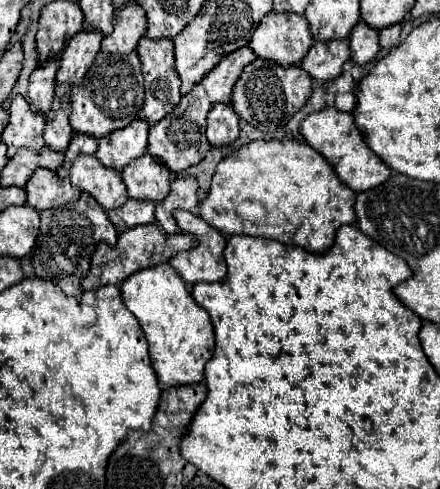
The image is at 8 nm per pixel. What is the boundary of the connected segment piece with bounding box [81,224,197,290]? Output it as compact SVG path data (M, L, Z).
M141 224L141 226L129 228L129 230L119 234L115 246L109 246L105 242L97 244L97 248L91 256L91 268L89 268L87 276L81 280L81 290L95 290L95 288L105 286L105 284L121 286L121 282L127 276L131 276L133 272L149 268L149 266L157 266L161 262L169 262L169 258L173 254L189 250L195 244L197 244L197 240L195 240L193 234L185 234L185 232L165 234L155 224Z

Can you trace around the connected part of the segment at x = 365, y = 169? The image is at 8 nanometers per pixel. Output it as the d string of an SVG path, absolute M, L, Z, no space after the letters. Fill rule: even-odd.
M325 108L325 110L313 112L301 122L299 132L305 138L305 142L311 148L315 148L333 166L341 182L355 192L365 192L369 188L375 188L381 182L385 182L391 174L391 170L379 160L379 156L375 156L371 148L365 144L365 140L361 138L353 122L353 116L347 112L341 112L337 108Z

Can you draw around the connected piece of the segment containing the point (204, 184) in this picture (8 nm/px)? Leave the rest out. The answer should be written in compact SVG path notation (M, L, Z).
M209 152L209 156L203 162L195 164L193 168L189 168L185 176L193 176L199 182L199 194L201 194L201 198L205 198L205 194L209 192L211 176L213 176L213 170L211 170L211 152Z

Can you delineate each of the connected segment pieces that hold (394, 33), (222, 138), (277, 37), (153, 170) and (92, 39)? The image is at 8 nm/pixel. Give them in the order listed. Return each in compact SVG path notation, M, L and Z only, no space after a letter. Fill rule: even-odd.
M397 22L397 24L391 24L383 30L379 30L379 40L381 40L381 46L383 48L393 48L399 44L399 34L401 34L401 28L403 28L405 22Z
M215 104L207 116L207 140L211 146L225 146L239 136L239 116L231 104Z
M271 10L257 26L249 46L265 60L289 66L299 64L305 58L311 42L313 36L305 16Z
M145 154L123 168L123 182L131 198L159 202L169 194L171 172L161 160Z
M77 32L77 36L73 36L67 42L67 48L61 52L61 68L57 72L57 82L59 84L81 84L83 76L87 74L87 70L91 68L97 52L99 52L99 44L101 44L103 34L101 32Z

